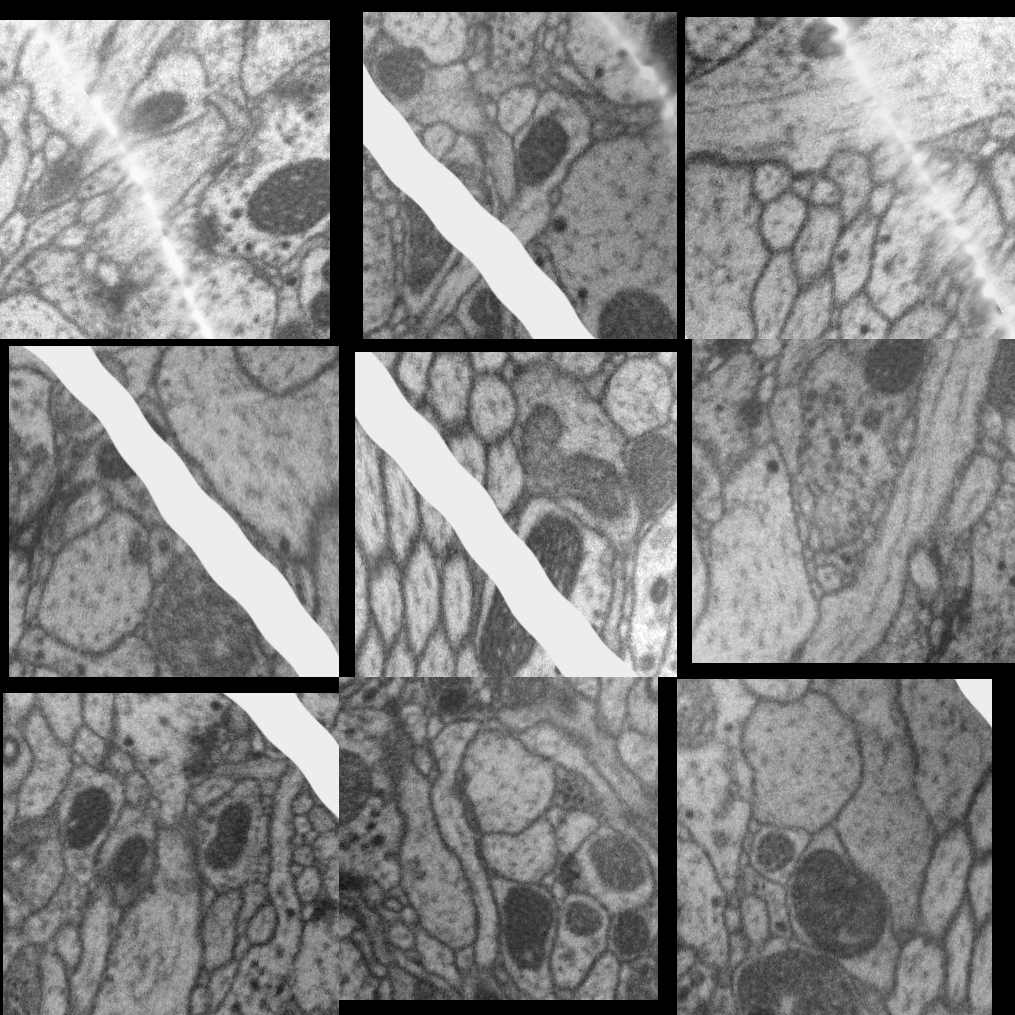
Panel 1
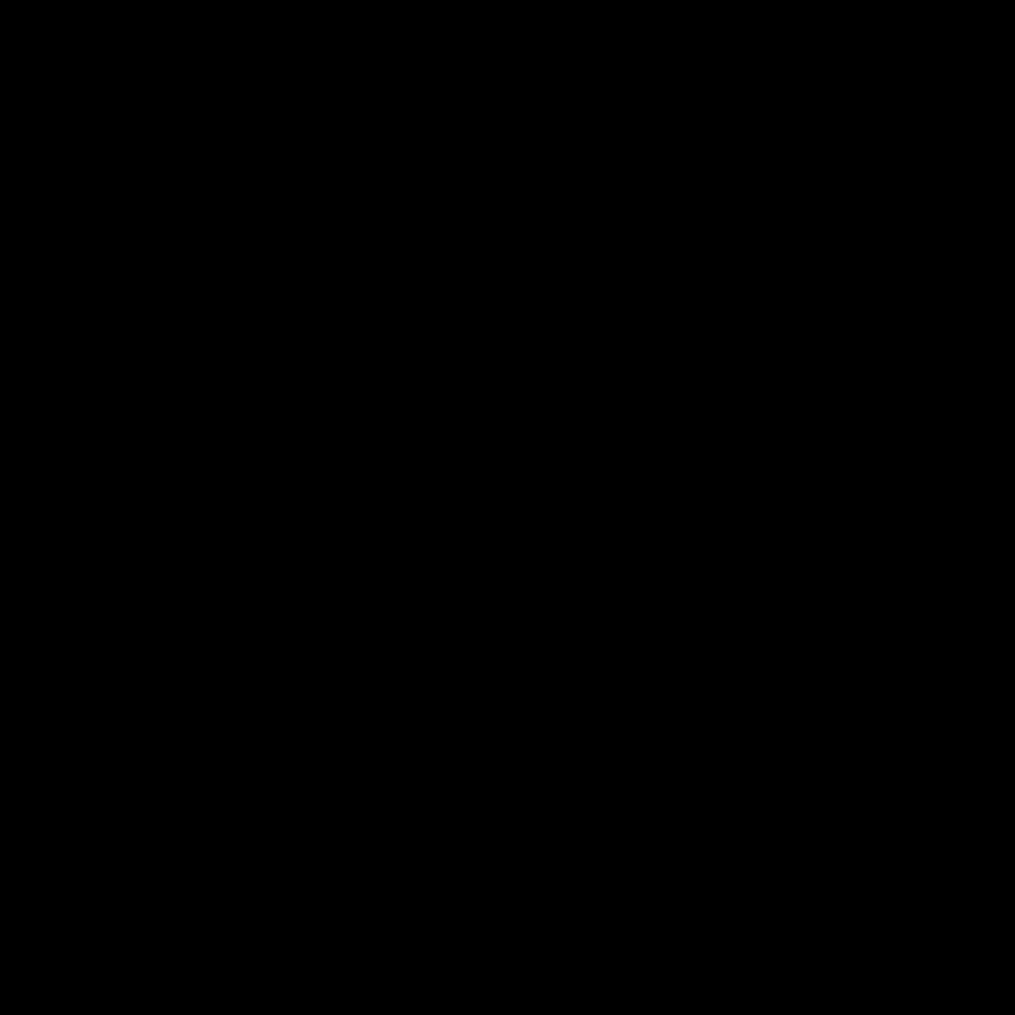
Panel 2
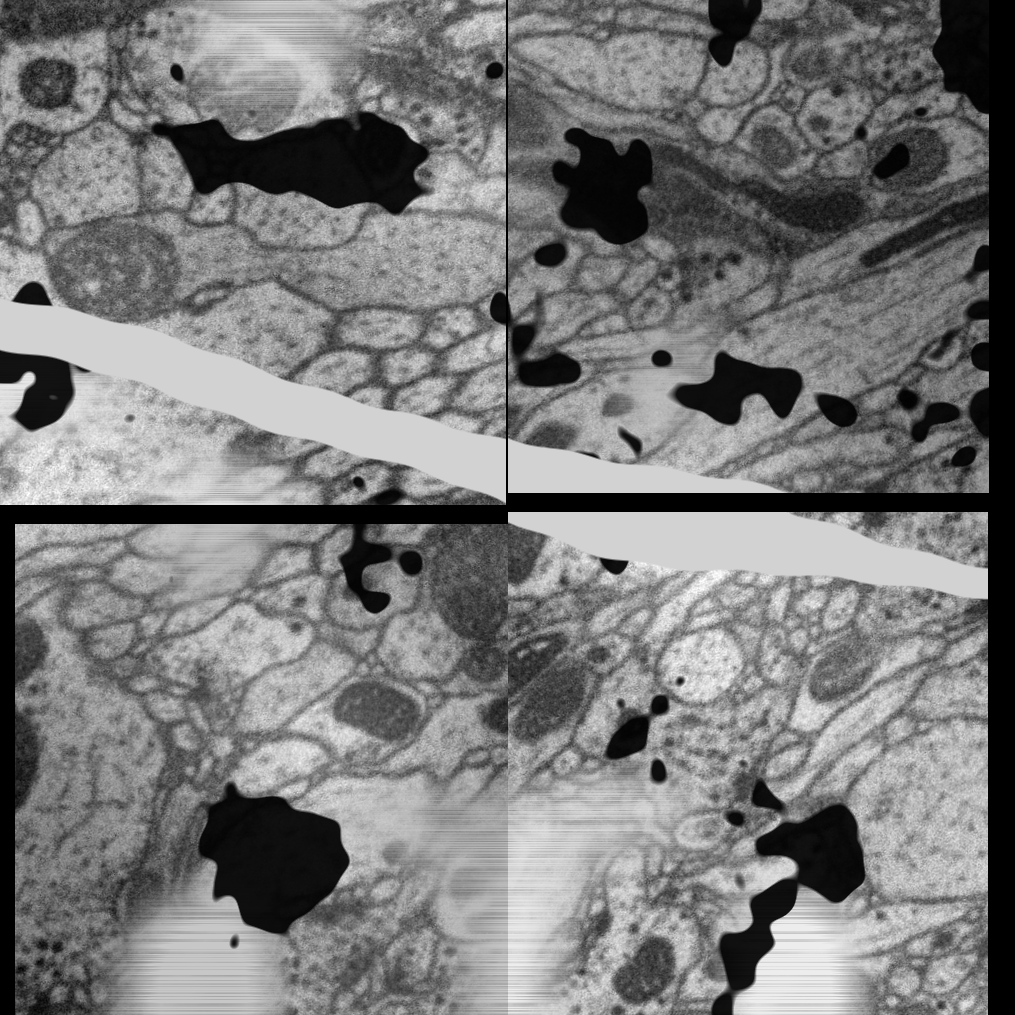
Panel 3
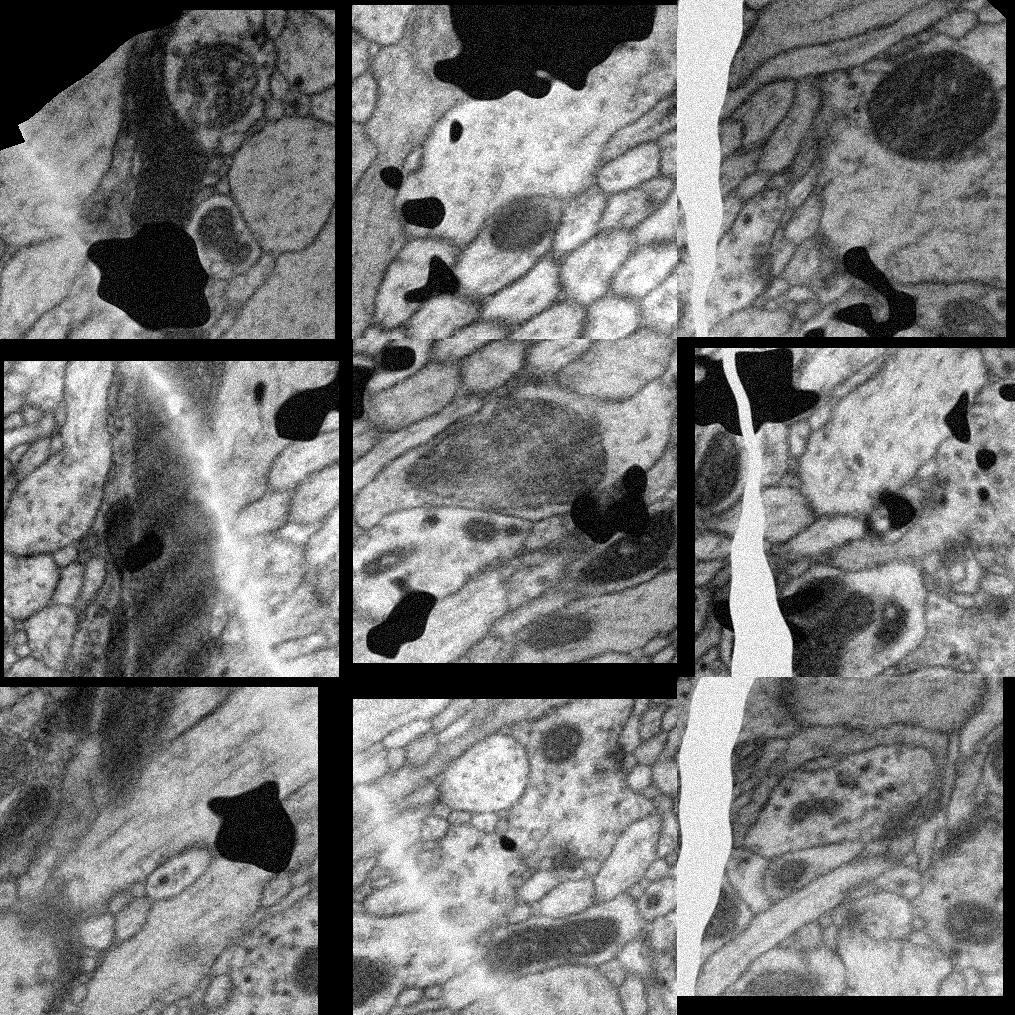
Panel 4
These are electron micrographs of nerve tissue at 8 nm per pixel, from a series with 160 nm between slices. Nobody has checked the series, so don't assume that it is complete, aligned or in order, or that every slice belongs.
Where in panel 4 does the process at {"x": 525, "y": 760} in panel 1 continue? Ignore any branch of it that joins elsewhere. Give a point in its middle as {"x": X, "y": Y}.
{"x": 52, "y": 508}

